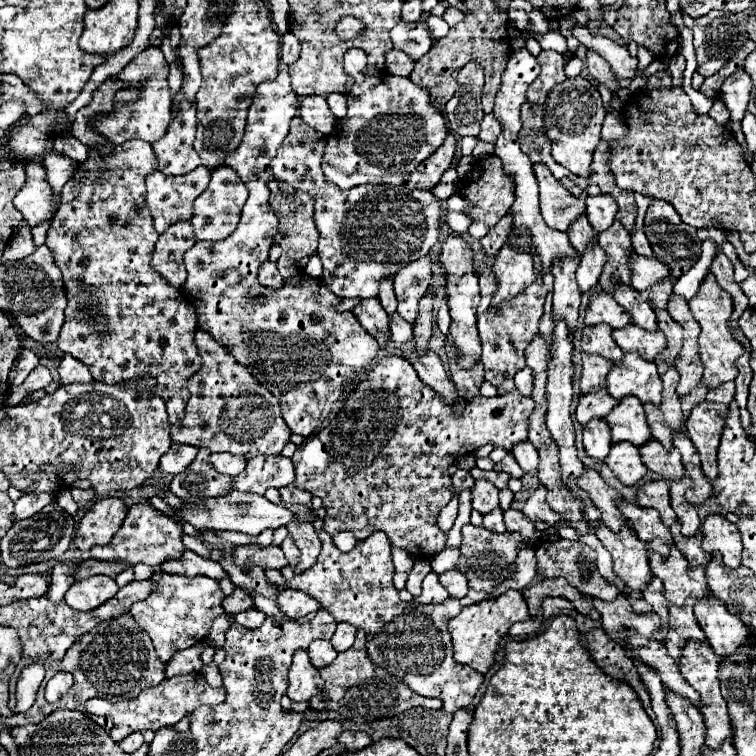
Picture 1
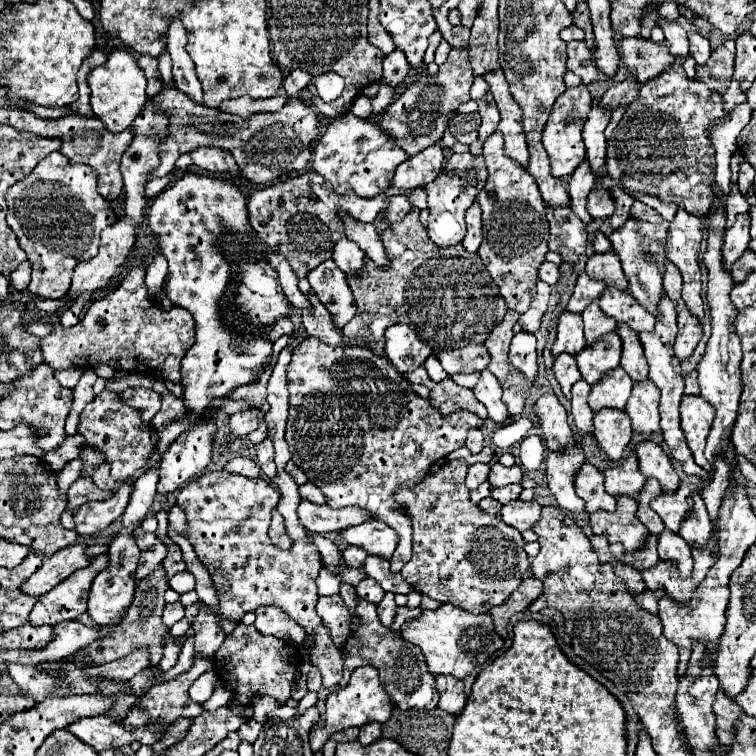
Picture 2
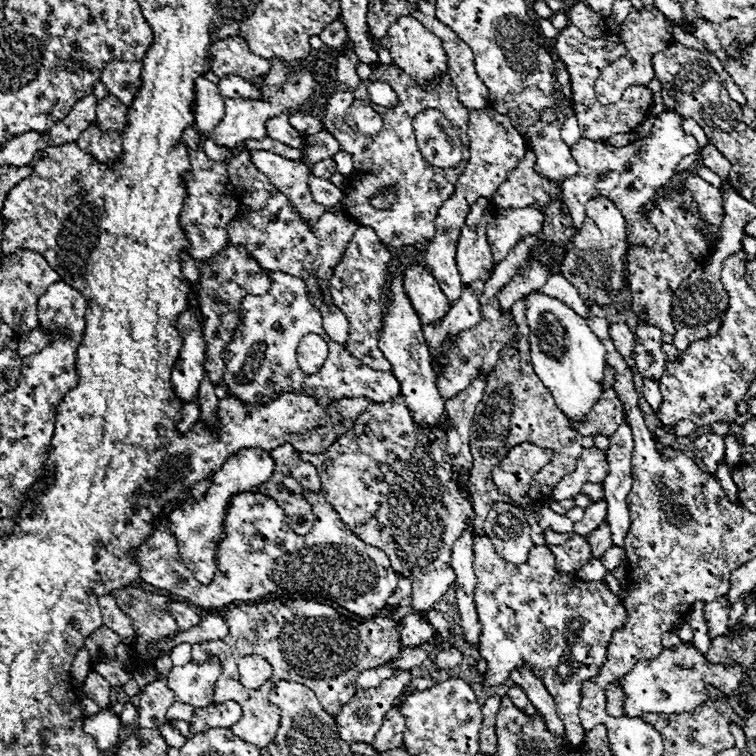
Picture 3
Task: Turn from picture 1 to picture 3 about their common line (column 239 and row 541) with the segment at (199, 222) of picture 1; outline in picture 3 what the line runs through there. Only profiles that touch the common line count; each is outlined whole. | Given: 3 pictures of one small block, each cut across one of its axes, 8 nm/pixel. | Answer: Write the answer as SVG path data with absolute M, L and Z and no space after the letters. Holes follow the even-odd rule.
M240 448L226 460L224 468L220 468L220 472L212 476L208 492L200 500L188 500L186 504L182 504L178 510L170 514L168 528L178 542L180 558L200 584L210 584L214 580L214 574L218 568L216 552L218 552L218 544L226 538L222 528L224 528L224 518L226 518L230 500L240 492L256 490L260 484L264 484L272 476L272 472L274 472L274 460L268 450Z

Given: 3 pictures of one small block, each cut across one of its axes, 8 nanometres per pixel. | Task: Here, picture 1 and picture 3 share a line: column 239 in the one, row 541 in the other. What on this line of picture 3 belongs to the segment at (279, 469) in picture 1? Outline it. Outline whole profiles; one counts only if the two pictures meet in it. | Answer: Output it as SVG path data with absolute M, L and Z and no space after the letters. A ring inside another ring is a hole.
M488 536L474 538L474 574L476 574L476 612L478 620L482 624L480 634L480 658L488 664L488 670L484 674L482 686L500 686L510 678L512 668L520 668L524 664L532 666L536 676L544 680L544 686L548 688L550 696L556 702L558 718L564 724L566 738L570 746L580 748L584 744L584 728L578 718L580 710L580 688L582 682L596 676L600 672L600 666L606 660L606 648L614 634L614 630L622 628L626 622L626 608L622 606L622 600L616 598L604 582L582 582L578 576L572 574L560 574L554 568L554 556L546 546L534 546L532 552L528 552L528 560L524 564L512 564L500 558L490 542Z

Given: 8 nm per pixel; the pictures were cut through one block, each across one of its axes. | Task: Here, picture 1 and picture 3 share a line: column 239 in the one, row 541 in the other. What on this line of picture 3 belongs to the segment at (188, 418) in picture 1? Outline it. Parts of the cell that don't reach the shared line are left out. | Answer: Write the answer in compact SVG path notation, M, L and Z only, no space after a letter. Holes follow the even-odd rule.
M396 396L396 400L392 400L392 404L372 404L370 408L366 408L366 412L362 412L358 416L358 420L354 422L354 426L342 434L336 444L332 444L332 448L328 448L328 452L322 452L322 454L310 454L310 452L300 452L300 460L304 462L310 462L316 470L318 470L318 476L322 480L322 490L324 490L324 496L326 496L326 502L338 512L340 520L346 524L346 528L352 528L352 532L364 540L366 544L370 546L376 546L380 550L384 550L392 562L392 568L396 568L396 572L400 572L402 576L406 576L410 582L412 582L412 608L414 612L426 616L426 612L432 608L434 602L438 602L442 598L442 594L448 590L450 584L454 584L456 580L456 574L450 566L450 556L452 556L452 546L454 542L460 538L460 534L464 532L466 528L466 520L472 520L474 518L474 512L472 512L472 500L466 498L456 482L452 480L452 464L448 460L448 452L446 452L446 426L442 426L440 430L422 430L412 418L410 418L410 410L406 408L406 402L404 402L404 396Z

